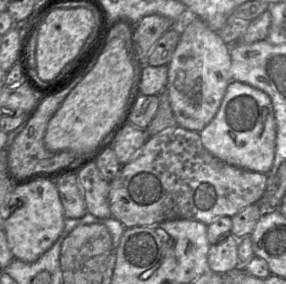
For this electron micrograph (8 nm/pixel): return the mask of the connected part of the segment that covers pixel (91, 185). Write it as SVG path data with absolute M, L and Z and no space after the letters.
M95 162L88 164L79 174L87 210L98 218L111 218L109 205L109 182L106 181Z

